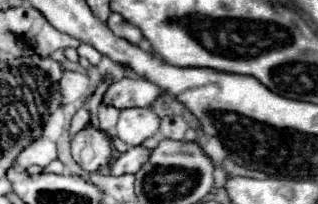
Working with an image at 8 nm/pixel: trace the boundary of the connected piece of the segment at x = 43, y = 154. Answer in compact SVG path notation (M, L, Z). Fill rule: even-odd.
M41 136L37 138L37 142L31 142L29 146L25 146L25 150L21 150L21 154L17 156L17 164L21 168L29 168L29 166L47 166L49 162L53 162L57 158L57 148L55 144Z

